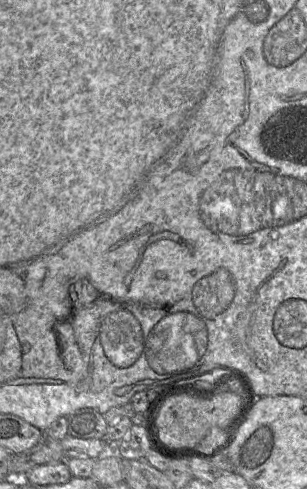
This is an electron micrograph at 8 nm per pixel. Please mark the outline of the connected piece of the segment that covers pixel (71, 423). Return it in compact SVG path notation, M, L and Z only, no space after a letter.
M82 408L68 415L67 435L79 439L106 438L108 424L103 415L92 408Z

